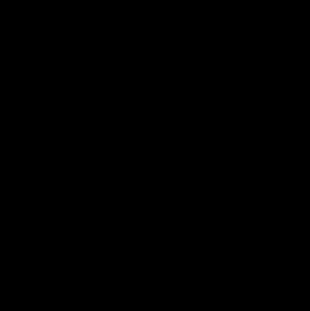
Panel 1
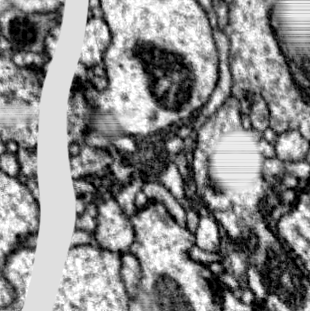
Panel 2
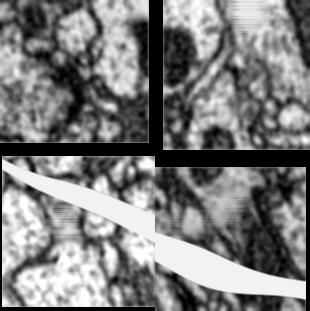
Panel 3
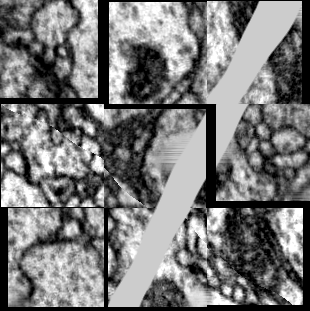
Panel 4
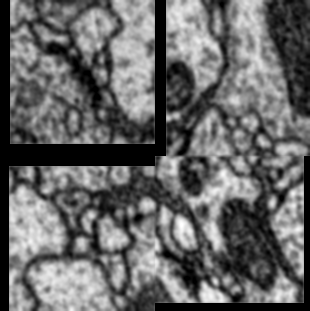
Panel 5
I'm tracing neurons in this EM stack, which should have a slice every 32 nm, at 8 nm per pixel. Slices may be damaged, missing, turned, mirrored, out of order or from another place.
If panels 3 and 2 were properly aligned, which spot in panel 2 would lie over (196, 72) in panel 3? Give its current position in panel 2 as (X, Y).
(200, 99)

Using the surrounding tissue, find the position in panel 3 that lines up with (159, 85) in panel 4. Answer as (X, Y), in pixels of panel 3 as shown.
(189, 69)

